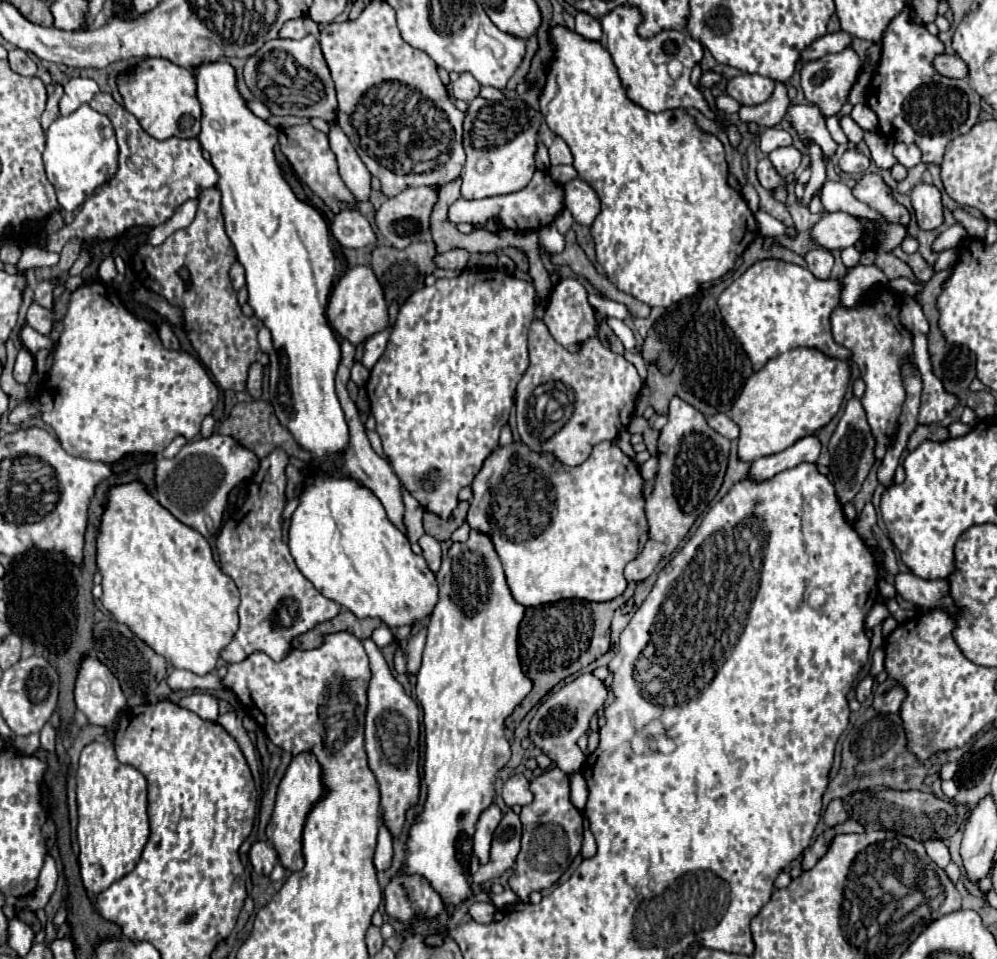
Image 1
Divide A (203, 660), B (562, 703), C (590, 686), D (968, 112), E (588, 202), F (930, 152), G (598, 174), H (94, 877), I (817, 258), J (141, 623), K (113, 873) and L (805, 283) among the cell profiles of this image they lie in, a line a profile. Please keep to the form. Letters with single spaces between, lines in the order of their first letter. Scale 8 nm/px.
A J
B C
D F
E
G
H K
I
L

